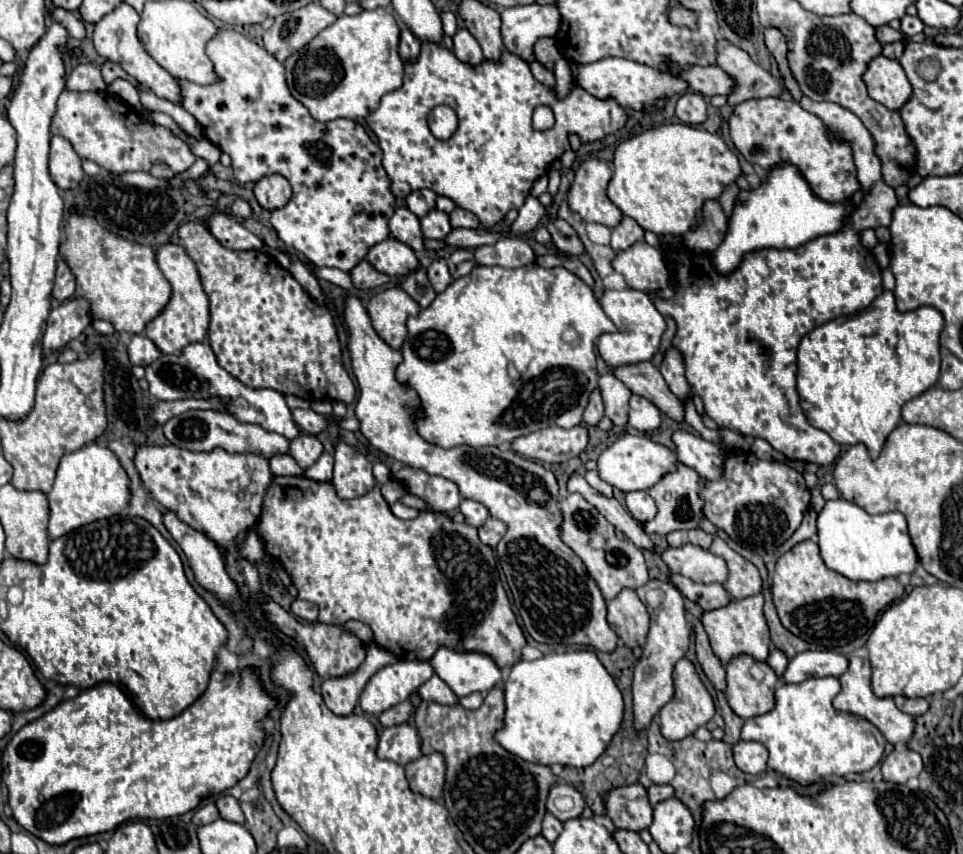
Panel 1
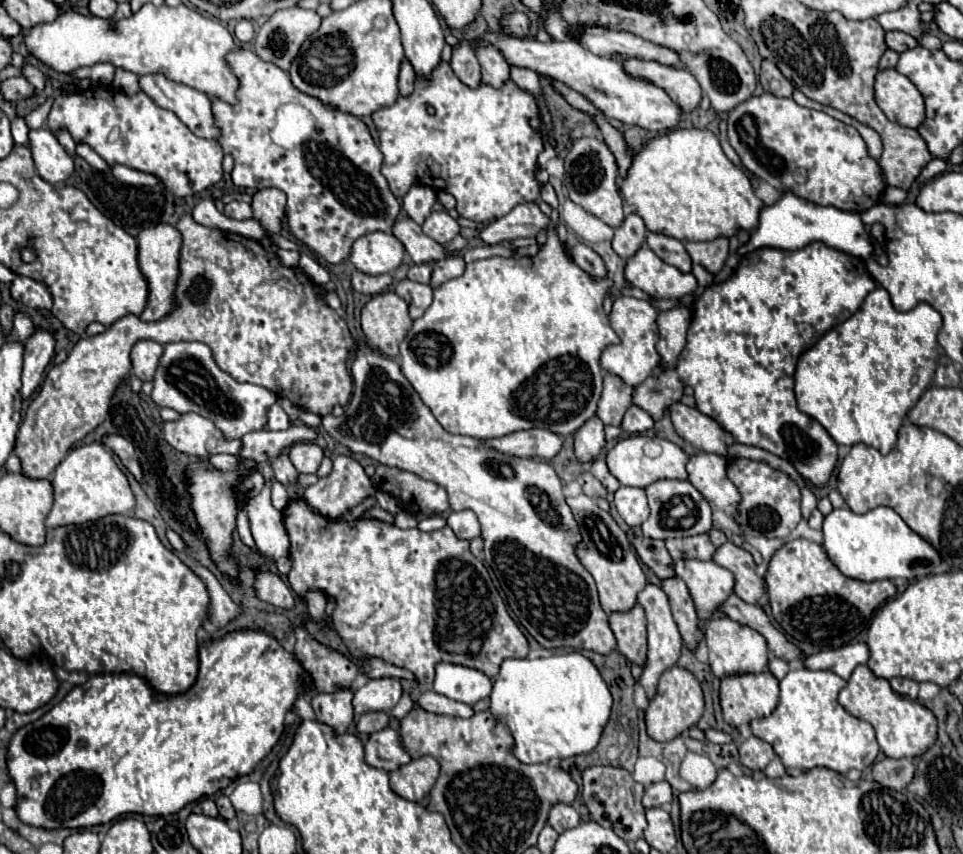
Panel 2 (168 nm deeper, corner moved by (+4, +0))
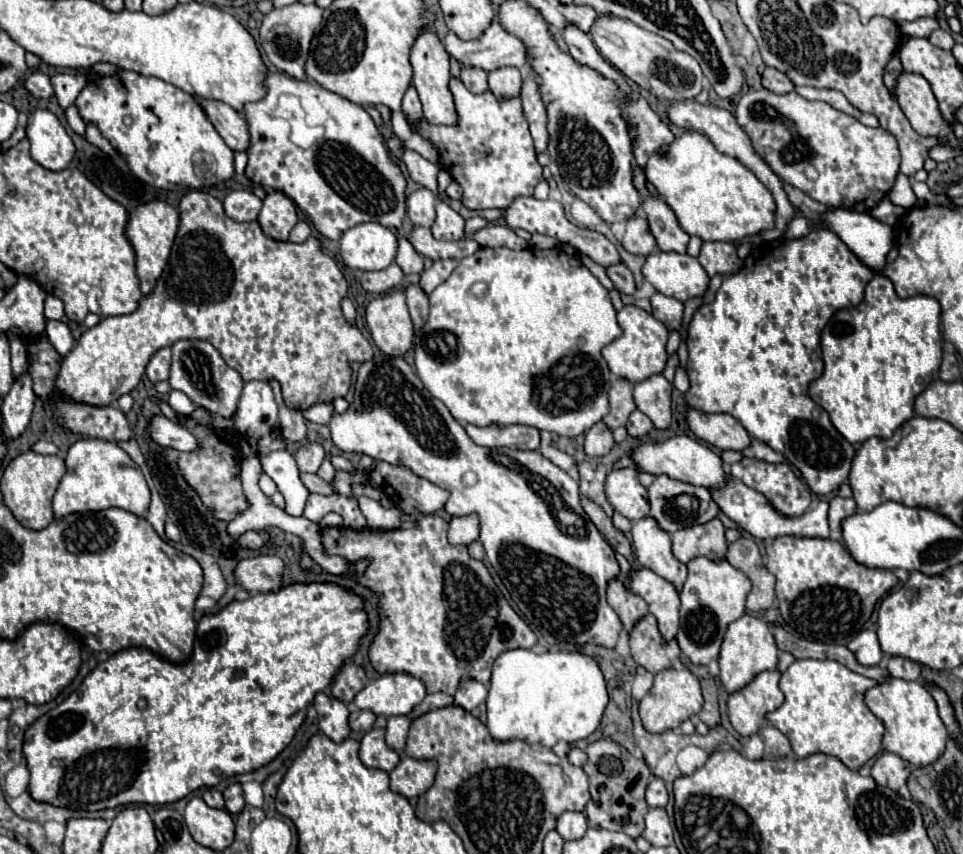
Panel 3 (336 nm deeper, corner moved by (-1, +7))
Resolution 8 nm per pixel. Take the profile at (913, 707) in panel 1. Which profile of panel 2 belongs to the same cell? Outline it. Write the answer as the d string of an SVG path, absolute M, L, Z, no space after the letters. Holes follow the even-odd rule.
M890 679L890 685L896 693L902 693L902 695L908 695L910 699L916 699L918 697L918 683L914 679Z

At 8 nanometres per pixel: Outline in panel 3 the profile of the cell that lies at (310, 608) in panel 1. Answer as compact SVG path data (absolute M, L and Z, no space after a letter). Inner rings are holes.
M279 556L245 558L235 568L237 582L251 594L277 592L283 588L285 562Z

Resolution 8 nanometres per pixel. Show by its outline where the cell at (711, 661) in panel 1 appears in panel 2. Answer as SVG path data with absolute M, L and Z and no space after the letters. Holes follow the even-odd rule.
M674 575L670 579L662 579L662 589L670 599L672 615L674 615L674 621L678 625L678 631L680 631L686 647L690 651L696 651L698 643L702 641L702 633L698 631L696 609L694 609L694 603L690 599L690 593L688 593L684 581L678 575Z

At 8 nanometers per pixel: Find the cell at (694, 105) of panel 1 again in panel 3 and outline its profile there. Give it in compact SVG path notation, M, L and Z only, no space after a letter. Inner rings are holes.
M599 16L589 34L605 60L609 60L617 70L659 100L689 100L695 98L703 88L703 72L693 56L675 50L669 40L643 30L629 20L619 20L617 16Z

